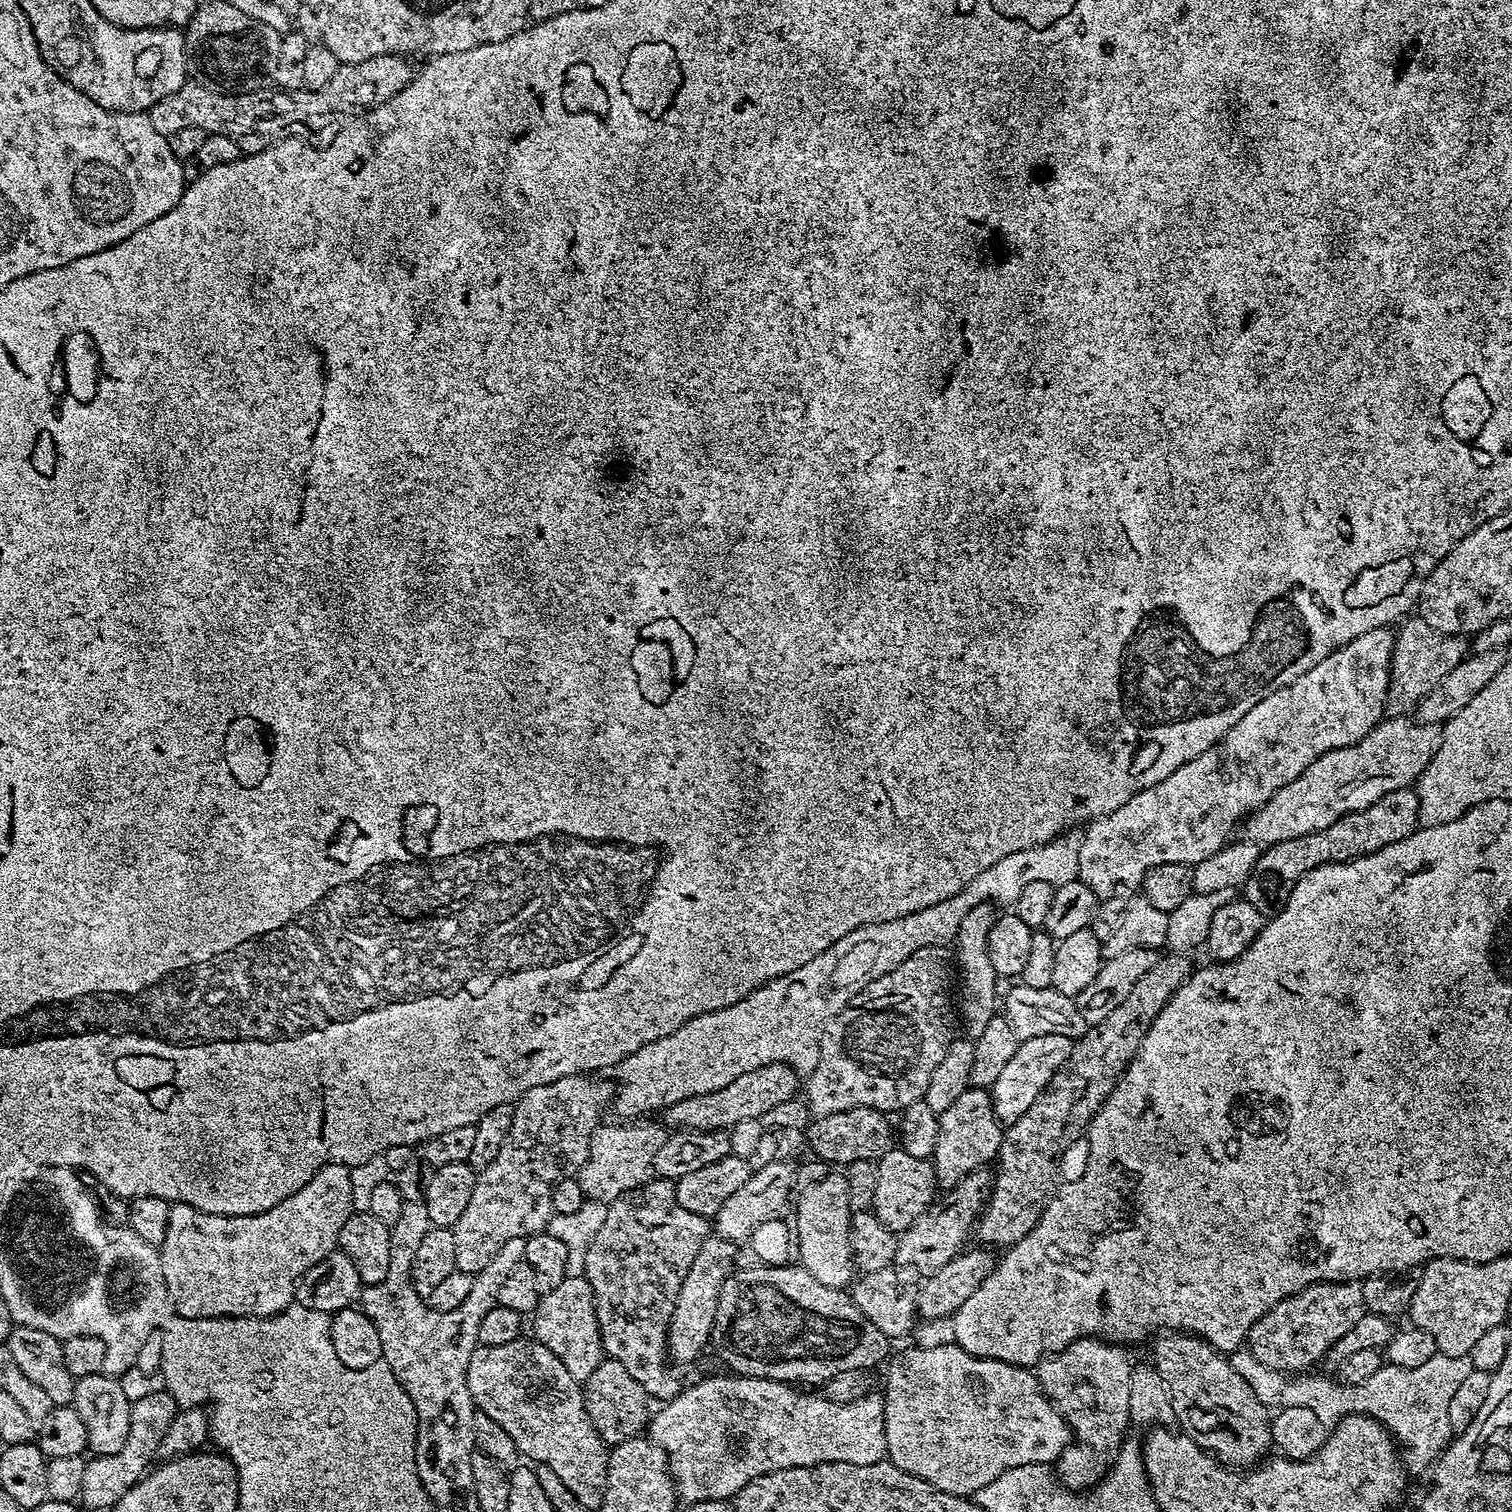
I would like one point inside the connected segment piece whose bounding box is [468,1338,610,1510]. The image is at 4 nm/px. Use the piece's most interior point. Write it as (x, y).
(526, 1389)

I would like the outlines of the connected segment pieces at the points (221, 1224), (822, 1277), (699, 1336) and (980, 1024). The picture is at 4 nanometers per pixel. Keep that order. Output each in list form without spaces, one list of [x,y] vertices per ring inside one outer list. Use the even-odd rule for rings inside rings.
[[[327,1164],[302,1190],[262,1214],[223,1216],[206,1214],[194,1206],[172,1204],[166,1238],[158,1245],[158,1271],[166,1282],[170,1308],[184,1320],[213,1320],[219,1316],[273,1316],[296,1299],[296,1282],[310,1266],[337,1251],[338,1234],[352,1216],[349,1165]]]
[[[843,1174],[824,1176],[816,1180],[800,1196],[796,1204],[796,1224],[794,1220],[794,1248],[799,1263],[822,1286],[841,1290],[853,1283],[854,1237],[852,1231],[852,1207],[850,1194],[846,1190]]]
[[[710,1234],[702,1242],[702,1250],[694,1257],[694,1263],[690,1265],[690,1270],[686,1278],[682,1278],[682,1290],[678,1290],[678,1298],[674,1306],[674,1314],[670,1318],[668,1327],[668,1355],[673,1361],[676,1360],[696,1360],[700,1356],[700,1351],[709,1347],[712,1338],[712,1327],[714,1318],[718,1310],[718,1294],[726,1282],[726,1278],[732,1275],[736,1260],[737,1245],[733,1241],[722,1238],[715,1234]]]
[[[985,902],[966,914],[954,941],[954,949],[956,948],[956,956],[959,960],[958,966],[956,965],[958,1016],[965,1037],[971,1040],[982,1036],[987,1023],[997,1015],[1000,1000],[1000,989],[998,990],[1000,977],[991,965],[989,956],[989,931],[996,917],[996,910],[993,910],[992,906],[991,903]]]

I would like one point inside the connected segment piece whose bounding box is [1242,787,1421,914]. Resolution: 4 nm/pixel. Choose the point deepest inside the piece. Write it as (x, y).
(1397, 815)

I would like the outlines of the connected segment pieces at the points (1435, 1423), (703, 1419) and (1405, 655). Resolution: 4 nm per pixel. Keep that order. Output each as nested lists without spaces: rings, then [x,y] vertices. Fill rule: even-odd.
[[[1236,1350],[1231,1353],[1230,1363],[1238,1374],[1251,1386],[1256,1400],[1265,1409],[1279,1410],[1290,1406],[1302,1406],[1322,1422],[1325,1430],[1331,1430],[1339,1424],[1343,1416],[1361,1416],[1375,1420],[1388,1436],[1401,1449],[1402,1460],[1408,1463],[1412,1472],[1431,1469],[1441,1452],[1447,1449],[1454,1433],[1450,1426],[1450,1398],[1454,1390],[1469,1383],[1468,1375],[1473,1375],[1472,1361],[1467,1356],[1441,1356],[1422,1362],[1422,1366],[1399,1368],[1385,1363],[1366,1382],[1342,1384],[1335,1379],[1327,1380],[1324,1376],[1300,1374],[1289,1378],[1283,1372],[1273,1372],[1262,1366],[1258,1358],[1247,1350]]]
[[[708,1376],[688,1389],[677,1391],[663,1405],[660,1413],[651,1417],[647,1435],[668,1455],[668,1469],[676,1483],[677,1497],[684,1504],[699,1500],[723,1500],[735,1496],[742,1486],[754,1482],[767,1472],[810,1466],[811,1464],[857,1464],[866,1466],[885,1459],[883,1395],[861,1394],[857,1400],[839,1404],[823,1394],[811,1396],[811,1391],[797,1390],[780,1380],[763,1380],[757,1376]]]
[[[1416,614],[1405,619],[1396,632],[1396,651],[1390,681],[1390,696],[1394,704],[1396,700],[1397,706],[1400,707],[1397,709],[1415,709],[1420,700],[1433,692],[1442,682],[1442,678],[1450,674],[1450,670],[1454,670],[1454,666],[1458,666],[1466,659],[1469,652],[1470,644],[1467,639],[1451,636],[1430,626],[1430,622],[1426,622],[1423,615]]]

